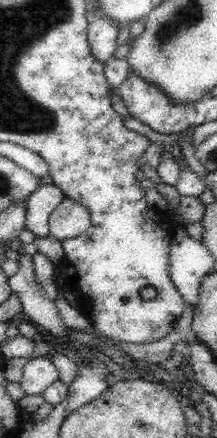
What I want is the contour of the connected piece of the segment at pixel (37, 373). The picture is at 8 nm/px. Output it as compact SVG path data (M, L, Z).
M30 358L23 366L20 387L28 395L43 394L46 387L59 380L57 369L48 358Z

